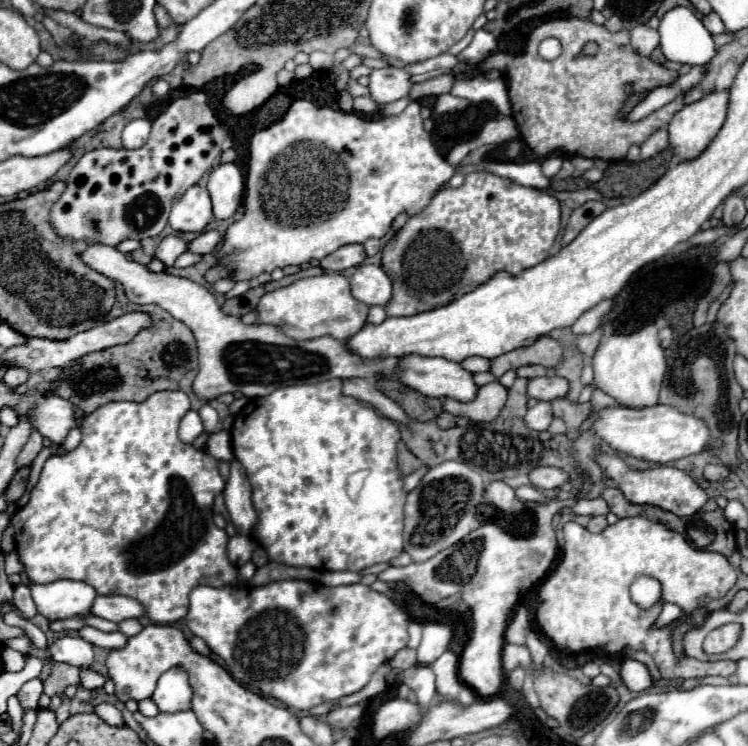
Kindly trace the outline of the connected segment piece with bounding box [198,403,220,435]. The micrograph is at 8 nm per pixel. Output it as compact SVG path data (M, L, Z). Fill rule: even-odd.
M208 403L198 411L200 413L200 417L202 417L202 423L204 423L204 431L208 433L208 435L212 435L214 431L216 431L216 425L218 425L218 413L216 413L216 409L214 407L210 407Z

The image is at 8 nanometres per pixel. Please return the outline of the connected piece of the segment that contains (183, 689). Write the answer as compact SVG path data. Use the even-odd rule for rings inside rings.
M178 665L162 673L156 691L152 693L150 699L158 705L160 713L178 713L190 709L192 687L190 687L188 671L182 665Z

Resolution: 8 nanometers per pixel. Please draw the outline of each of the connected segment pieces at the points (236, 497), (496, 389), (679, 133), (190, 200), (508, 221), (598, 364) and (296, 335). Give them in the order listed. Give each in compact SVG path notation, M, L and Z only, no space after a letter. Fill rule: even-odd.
M234 457L230 461L230 477L228 477L226 487L224 487L224 505L230 513L232 523L238 529L238 533L244 533L244 535L250 535L252 527L258 521L258 515L252 507L250 497L252 497L252 489L250 489L246 471L238 463L238 459Z
M498 381L482 385L478 389L478 395L470 403L458 403L454 399L442 399L444 411L452 415L462 415L472 421L494 421L504 407L508 397L508 391Z
M714 91L710 95L704 95L700 101L686 105L682 111L678 111L670 125L668 125L668 149L680 159L680 161L690 161L696 159L714 139L714 135L720 131L726 119L726 109L728 109L728 91Z
M192 185L178 199L170 211L168 225L180 233L202 233L204 227L212 221L210 195L204 187Z
M474 171L464 177L460 187L448 187L438 191L432 201L416 215L412 215L406 225L388 241L382 251L382 269L392 279L392 297L386 303L388 317L418 315L422 311L432 311L450 303L460 291L466 295L474 287L486 283L498 271L518 275L542 263L548 257L550 247L560 231L560 203L552 193L516 185L510 179Z
M654 323L640 327L632 333L614 333L604 339L594 357L594 385L616 401L628 407L652 407L658 403L658 391L666 373L664 349L658 343L658 329Z
M324 273L318 277L300 279L288 287L266 293L258 303L258 321L256 323L272 323L284 329L284 333L292 339L316 339L322 335L336 337L340 341L350 339L358 333L368 315L368 305L358 303L350 293L350 283L340 273Z

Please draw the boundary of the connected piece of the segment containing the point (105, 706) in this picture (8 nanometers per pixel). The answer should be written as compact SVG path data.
M98 703L98 705L94 707L94 711L96 711L106 723L110 723L112 727L122 727L122 725L124 725L122 713L120 713L114 705L110 705L110 703Z

